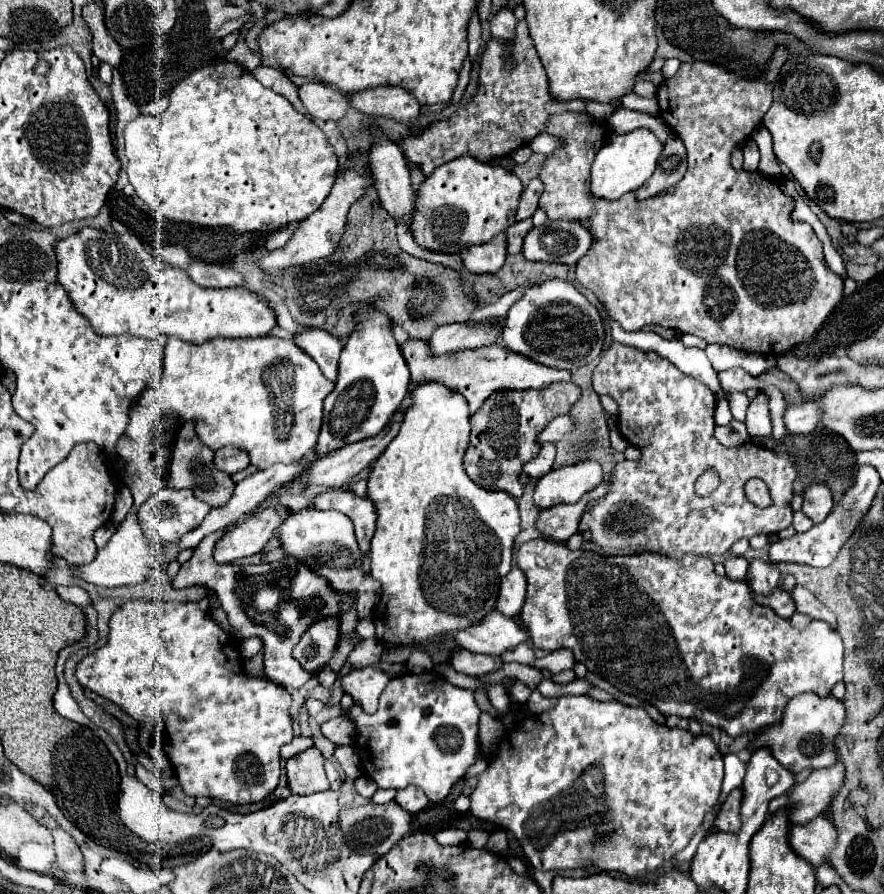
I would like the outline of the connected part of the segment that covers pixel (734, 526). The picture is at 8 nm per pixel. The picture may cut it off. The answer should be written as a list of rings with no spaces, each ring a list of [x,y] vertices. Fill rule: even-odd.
[[[612,343],[602,355],[592,373],[592,387],[596,393],[608,393],[618,403],[618,429],[622,437],[640,449],[638,461],[620,461],[612,469],[610,489],[602,499],[590,501],[588,509],[582,515],[580,533],[590,533],[590,543],[596,547],[640,547],[648,553],[656,553],[662,557],[682,559],[692,553],[698,557],[724,555],[734,541],[750,539],[754,535],[774,535],[792,523],[792,497],[794,497],[794,481],[802,477],[802,473],[810,471],[810,463],[804,467],[796,467],[790,453],[776,453],[756,443],[740,445],[738,449],[722,447],[714,437],[714,407],[716,395],[708,385],[684,375],[670,361],[662,359],[656,353],[644,353],[634,347],[626,347],[620,343]],[[714,467],[720,473],[720,487],[708,495],[698,497],[694,493],[696,479],[708,469]],[[752,477],[762,479],[772,497],[772,505],[766,509],[754,507],[744,495],[744,483]]]

